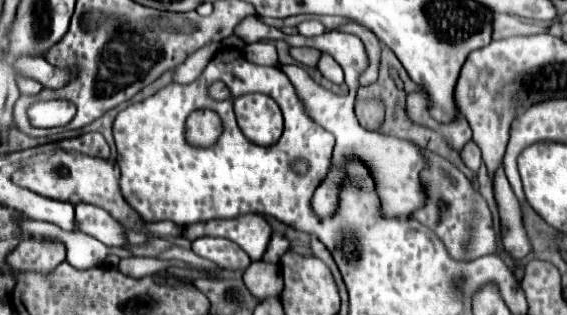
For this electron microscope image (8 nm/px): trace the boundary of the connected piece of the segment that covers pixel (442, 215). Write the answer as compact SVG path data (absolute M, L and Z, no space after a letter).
M429 152L429 170L421 172L421 180L425 180L429 200L425 208L417 210L411 216L443 240L451 257L457 260L475 260L479 256L499 252L491 210L483 196L473 188L471 180L467 180L451 162L433 152Z

